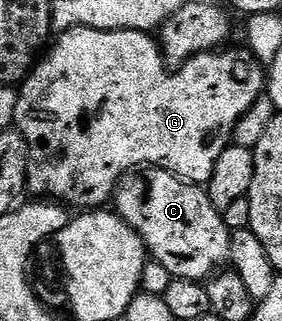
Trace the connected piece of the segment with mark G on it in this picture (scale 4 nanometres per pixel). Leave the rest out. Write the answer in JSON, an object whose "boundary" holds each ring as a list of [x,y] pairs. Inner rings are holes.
{"boundary":[[[73,26],[65,30],[51,43],[50,49],[37,61],[33,71],[24,79],[18,90],[16,116],[18,129],[25,140],[34,146],[34,182],[44,190],[53,190],[55,197],[60,200],[73,198],[81,202],[84,208],[100,208],[104,202],[115,195],[122,179],[129,172],[137,168],[159,168],[171,170],[177,178],[193,184],[207,184],[214,176],[214,168],[218,164],[218,156],[226,152],[226,148],[233,145],[236,125],[244,119],[244,113],[256,102],[261,101],[266,90],[266,66],[251,50],[210,50],[207,54],[196,54],[189,62],[183,63],[171,74],[167,70],[164,52],[159,41],[151,33],[142,30],[95,30],[89,26]]]}

